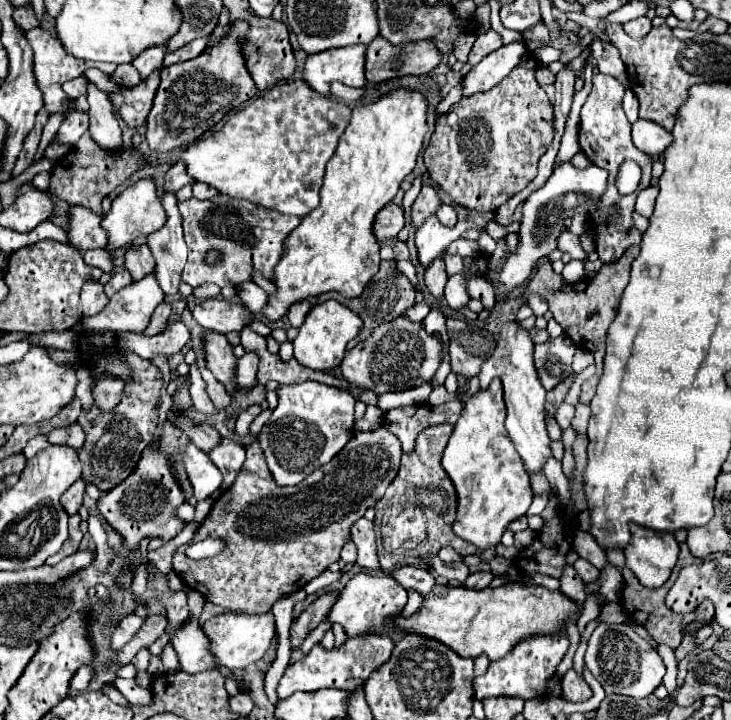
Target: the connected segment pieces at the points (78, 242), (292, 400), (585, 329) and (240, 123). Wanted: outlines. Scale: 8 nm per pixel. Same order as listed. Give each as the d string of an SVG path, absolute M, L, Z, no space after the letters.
M73 206L69 210L71 218L71 230L67 232L71 246L77 250L87 250L87 248L103 248L107 246L107 232L101 226L101 216L83 208L83 206Z
M301 382L279 390L279 404L259 434L267 466L281 486L295 486L315 468L329 462L353 436L355 398L335 386L321 382Z
M631 246L627 248L627 252L619 258L619 262L615 264L605 264L595 276L585 278L577 284L567 282L561 274L557 274L551 268L551 262L541 262L537 266L537 272L531 276L531 280L527 282L527 286L523 286L523 304L527 304L527 298L531 294L539 294L547 300L549 310L553 312L553 318L563 326L565 334L579 346L579 348L587 348L589 352L595 354L595 364L597 364L597 376L587 380L587 386L583 386L585 394L593 394L593 386L597 384L597 378L603 374L603 356L605 356L605 334L609 324L613 322L617 308L619 308L619 300L621 294L629 282L629 270L631 270L631 262L633 258L639 254L639 246Z
M301 80L277 84L259 94L243 108L239 108L221 130L203 138L197 146L187 148L179 158L187 164L187 172L199 180L215 186L221 194L243 198L253 204L273 208L281 214L305 216L319 206L319 192L325 176L325 164L333 156L335 138L343 134L349 124L351 108L331 96L311 92L311 86Z

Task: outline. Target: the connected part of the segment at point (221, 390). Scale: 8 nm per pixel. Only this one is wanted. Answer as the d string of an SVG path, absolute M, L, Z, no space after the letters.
M201 368L201 376L203 376L205 384L207 384L207 394L209 394L211 402L215 404L215 408L217 410L227 410L229 404L231 404L231 400L229 400L229 394L227 394L225 386L207 368Z

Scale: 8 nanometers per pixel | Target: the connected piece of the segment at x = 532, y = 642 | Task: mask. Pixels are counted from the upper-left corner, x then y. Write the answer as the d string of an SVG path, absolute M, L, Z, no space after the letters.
M533 636L529 640L523 640L523 644L517 644L507 658L491 662L483 678L475 678L475 698L483 700L487 696L519 696L523 700L537 698L545 694L547 680L555 674L559 662L563 660L565 652L569 648L567 636Z

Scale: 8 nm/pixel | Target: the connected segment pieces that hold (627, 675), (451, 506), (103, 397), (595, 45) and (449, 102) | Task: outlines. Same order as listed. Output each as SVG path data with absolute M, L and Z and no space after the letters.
M599 624L587 642L585 666L601 684L605 684L605 692L631 698L653 694L665 676L665 664L657 650L627 624Z
M437 424L423 430L417 438L415 450L401 456L397 478L375 504L375 532L377 540L383 542L383 548L379 548L383 572L393 572L399 566L421 566L421 556L437 556L443 546L453 546L457 552L465 548L465 542L451 532L457 514L457 492L441 466L441 454L451 432L451 424Z
M109 374L109 380L95 380L93 386L93 398L95 398L95 406L101 412L111 412L117 408L117 404L121 402L125 394L125 382L119 378L113 378Z
M595 37L590 43L590 46L591 52L593 52L593 58L597 60L599 72L611 74L611 76L615 76L619 72L621 80L623 82L627 80L625 78L625 64L623 64L623 60L619 56L619 50L613 44L605 44L605 42L601 42L599 38Z
M459 82L457 86L453 86L451 92L437 104L437 114L447 112L447 110L449 110L453 104L457 104L461 98L463 98L463 82Z

